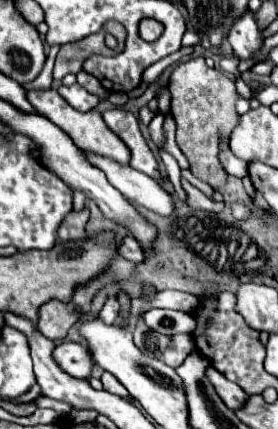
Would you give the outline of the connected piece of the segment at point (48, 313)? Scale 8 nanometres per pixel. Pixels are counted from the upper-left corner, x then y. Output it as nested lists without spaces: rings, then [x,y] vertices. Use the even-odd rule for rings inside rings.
[[[51,300],[39,308],[37,328],[49,340],[63,340],[73,324],[75,314],[71,314],[71,304]]]

